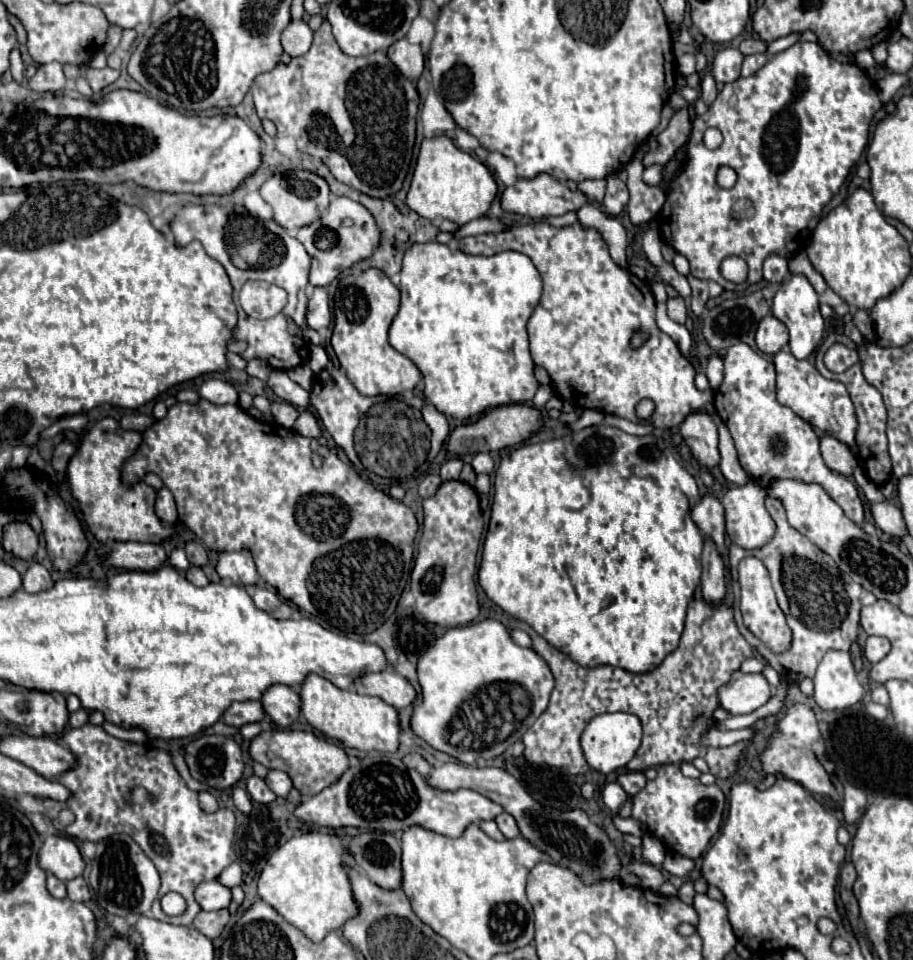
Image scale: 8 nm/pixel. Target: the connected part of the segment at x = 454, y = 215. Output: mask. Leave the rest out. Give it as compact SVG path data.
M447 136L423 140L411 190L407 194L407 204L411 206L411 210L415 210L419 216L427 220L447 218L463 226L475 218L485 216L495 196L497 196L495 176L479 158L459 150Z

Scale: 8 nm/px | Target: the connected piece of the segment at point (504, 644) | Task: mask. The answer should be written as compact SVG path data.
M481 620L447 630L445 636L419 658L417 674L423 688L423 704L413 710L413 732L435 750L441 750L463 764L473 764L481 758L495 758L521 740L521 736L549 706L549 696L555 686L547 662L535 650L517 646L509 630L497 620Z

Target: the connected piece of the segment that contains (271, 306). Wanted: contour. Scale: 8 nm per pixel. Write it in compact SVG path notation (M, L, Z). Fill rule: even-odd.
M249 280L239 294L243 310L259 320L279 314L287 304L287 292L279 286L271 286L261 280Z

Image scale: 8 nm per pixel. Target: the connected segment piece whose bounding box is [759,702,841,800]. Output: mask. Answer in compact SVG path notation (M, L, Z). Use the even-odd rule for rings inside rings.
M801 702L791 704L791 706L787 706L785 714L781 718L777 718L775 730L767 742L767 748L763 752L759 752L761 768L765 770L765 774L785 774L787 778L791 778L791 780L799 782L803 788L807 788L811 794L827 794L827 796L833 796L833 800L841 800L841 794L833 786L831 774L821 766L817 754L811 748L817 742L823 742L823 734L819 730L819 722L815 718L813 708L809 708L807 704L801 704Z

